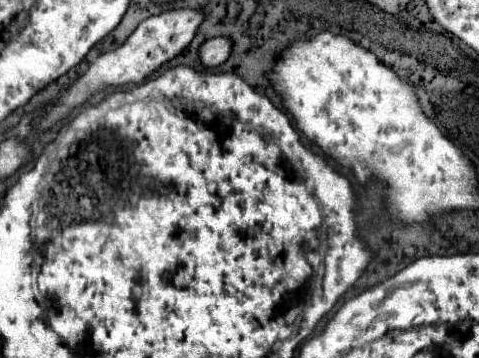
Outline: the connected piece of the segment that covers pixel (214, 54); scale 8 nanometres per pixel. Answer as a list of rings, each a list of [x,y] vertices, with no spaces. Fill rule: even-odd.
[[[211,38],[211,40],[203,42],[199,56],[205,66],[215,68],[231,56],[229,52],[231,52],[231,38]]]

